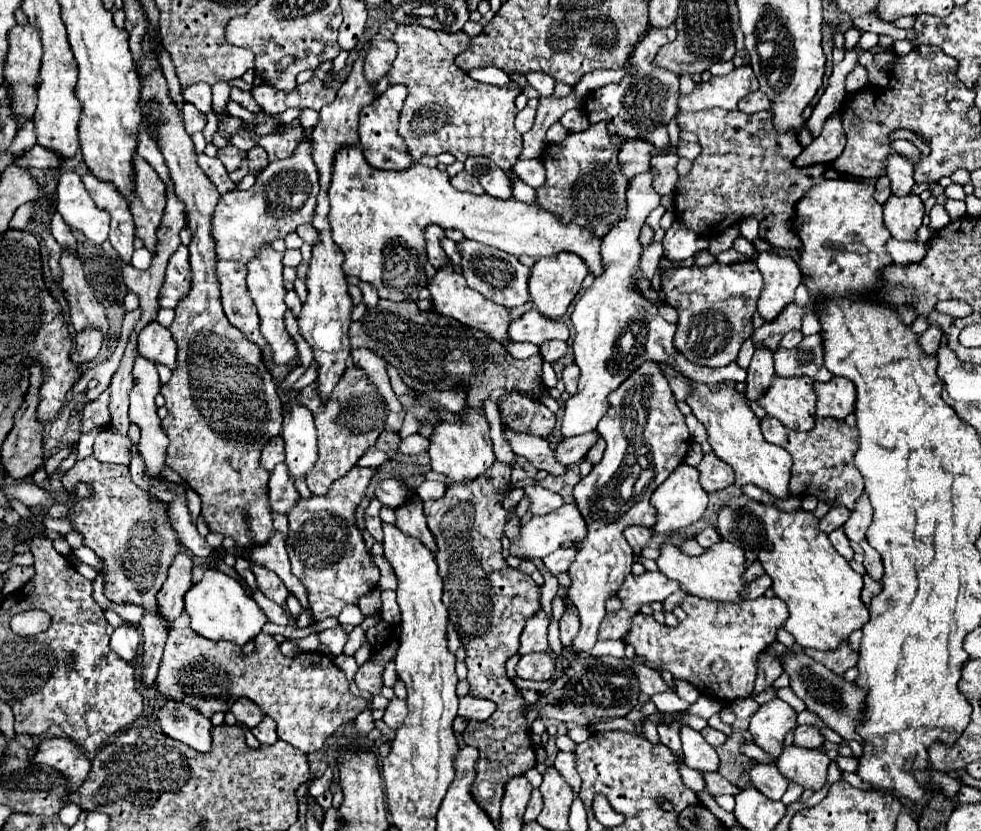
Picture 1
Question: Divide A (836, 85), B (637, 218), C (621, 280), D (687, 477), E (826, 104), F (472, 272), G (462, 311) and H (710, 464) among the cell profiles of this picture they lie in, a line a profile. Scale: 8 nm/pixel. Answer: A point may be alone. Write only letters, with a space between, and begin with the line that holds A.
A E
B C
D
F
G
H

